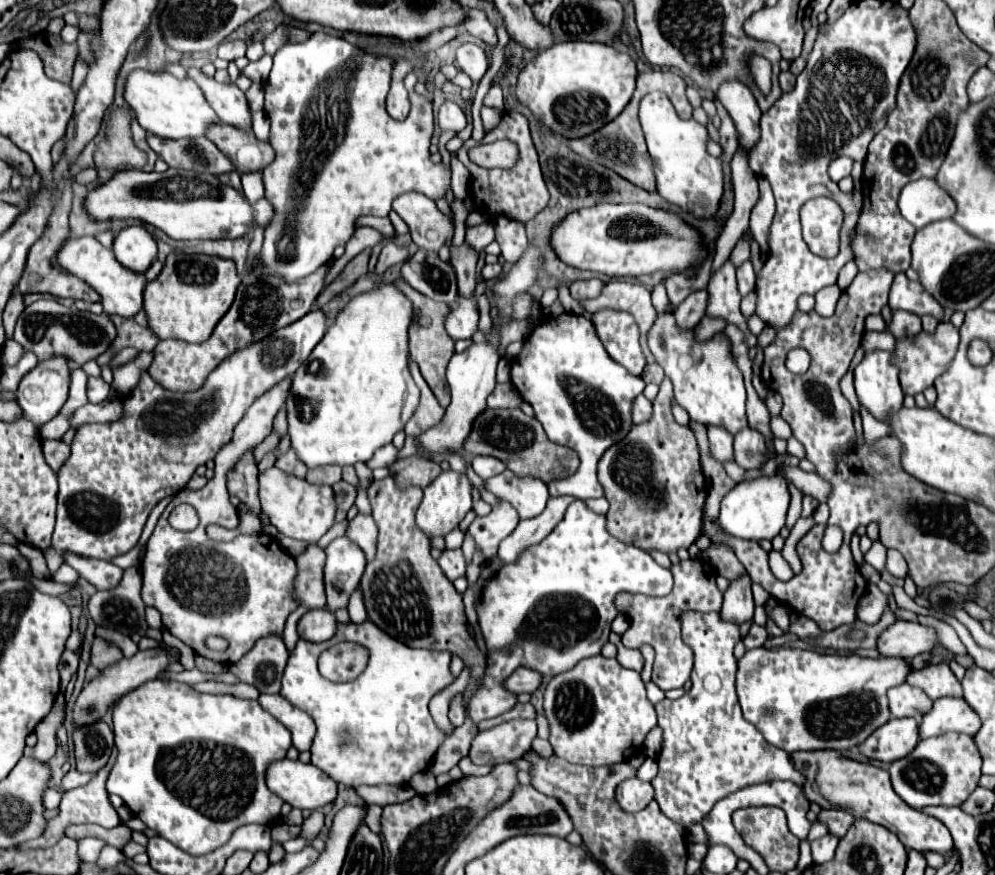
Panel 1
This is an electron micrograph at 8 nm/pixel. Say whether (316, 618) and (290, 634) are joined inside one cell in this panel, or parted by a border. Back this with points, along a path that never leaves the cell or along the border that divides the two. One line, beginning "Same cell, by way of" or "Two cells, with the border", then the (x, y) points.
Two cells, with the border (301, 638), (300, 635), (298, 635), (298, 621), (300, 621), (300, 617), (302, 617), (302, 615), (304, 615), (304, 613), (307, 613), (310, 609)

